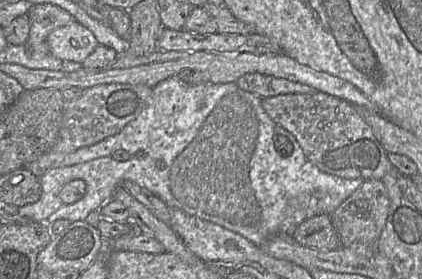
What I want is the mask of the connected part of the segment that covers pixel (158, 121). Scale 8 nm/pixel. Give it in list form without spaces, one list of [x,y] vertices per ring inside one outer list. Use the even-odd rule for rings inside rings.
[[[173,75],[161,82],[159,82],[157,85],[155,85],[154,87],[152,87],[152,92],[150,97],[147,100],[146,106],[144,107],[144,109],[141,111],[141,113],[137,116],[137,118],[135,118],[134,120],[132,120],[131,122],[129,122],[122,130],[121,132],[113,135],[113,136],[109,136],[107,138],[105,138],[104,140],[93,144],[91,146],[86,146],[86,147],[82,147],[74,152],[71,152],[67,155],[65,155],[65,157],[61,160],[61,162],[59,162],[59,167],[58,168],[52,168],[50,170],[47,170],[45,172],[43,172],[41,175],[39,175],[39,181],[41,183],[42,186],[42,192],[43,192],[43,183],[41,180],[45,180],[45,178],[50,178],[49,181],[51,182],[51,186],[50,186],[50,192],[49,192],[49,197],[48,197],[48,201],[51,202],[52,196],[55,194],[55,186],[54,186],[54,182],[58,182],[58,183],[68,183],[74,179],[82,179],[85,181],[86,183],[86,193],[85,195],[78,201],[72,203],[72,204],[67,204],[67,205],[62,205],[62,207],[60,207],[56,212],[54,212],[53,214],[51,214],[46,222],[48,224],[51,224],[53,222],[55,222],[56,220],[59,219],[66,219],[69,220],[70,222],[75,222],[75,221],[83,221],[87,218],[87,216],[89,215],[90,212],[95,211],[95,210],[99,210],[101,208],[102,205],[104,205],[106,202],[108,202],[109,200],[113,199],[113,195],[114,192],[116,191],[116,189],[120,186],[122,186],[123,182],[126,180],[131,180],[136,182],[137,184],[139,184],[140,186],[146,188],[147,190],[149,190],[150,192],[152,192],[154,195],[158,196],[163,202],[165,202],[170,208],[174,208],[174,209],[179,209],[182,210],[184,212],[186,212],[189,215],[195,216],[197,218],[200,218],[202,220],[206,220],[209,222],[212,222],[214,224],[220,225],[230,231],[233,231],[235,233],[240,234],[242,237],[247,238],[249,241],[253,242],[254,244],[256,244],[258,247],[261,246],[265,241],[267,241],[272,235],[275,234],[279,234],[279,233],[287,233],[290,234],[297,226],[299,226],[303,221],[308,220],[310,218],[313,218],[315,216],[319,216],[319,215],[331,215],[333,214],[336,209],[354,192],[356,191],[364,182],[365,180],[361,179],[361,178],[357,178],[357,179],[345,179],[345,178],[340,178],[331,174],[327,174],[323,171],[320,171],[310,160],[307,159],[307,157],[305,156],[302,148],[296,143],[295,139],[293,138],[293,135],[289,135],[286,136],[287,139],[291,142],[292,146],[293,146],[293,152],[290,156],[288,157],[284,157],[282,156],[275,148],[274,145],[274,136],[275,136],[275,126],[276,123],[270,118],[270,116],[266,113],[266,111],[264,110],[264,108],[262,107],[261,104],[262,98],[260,98],[259,96],[252,94],[250,92],[244,91],[242,90],[237,84],[236,82],[232,82],[232,83],[224,83],[224,84],[212,84],[212,83],[205,83],[205,84],[199,84],[199,85],[190,85],[188,83],[186,83],[184,80],[182,80],[181,78],[179,78],[177,75]],[[117,150],[124,150],[128,153],[129,158],[125,161],[120,161],[117,159],[114,159],[112,157],[112,155],[117,151]]]

